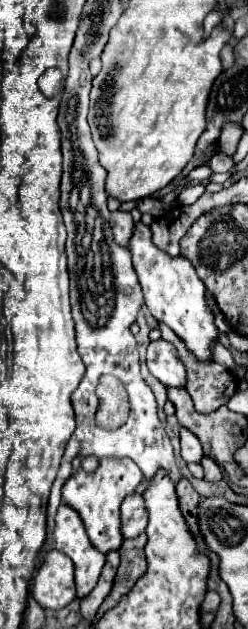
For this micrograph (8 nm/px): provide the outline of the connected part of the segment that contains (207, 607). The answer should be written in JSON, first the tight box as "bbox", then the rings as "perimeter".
{"bbox":[201,591,221,613],"perimeter":[[[209,591],[209,593],[207,593],[207,597],[205,597],[205,601],[203,601],[203,605],[201,605],[201,609],[203,609],[203,611],[217,613],[217,609],[219,609],[219,603],[221,603],[221,597],[219,597],[219,593],[215,593],[215,591]]]}

